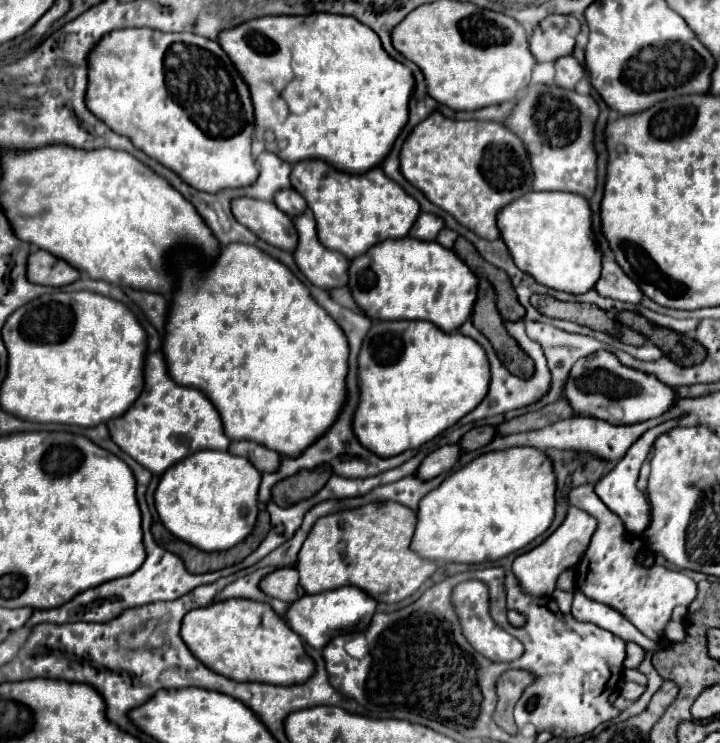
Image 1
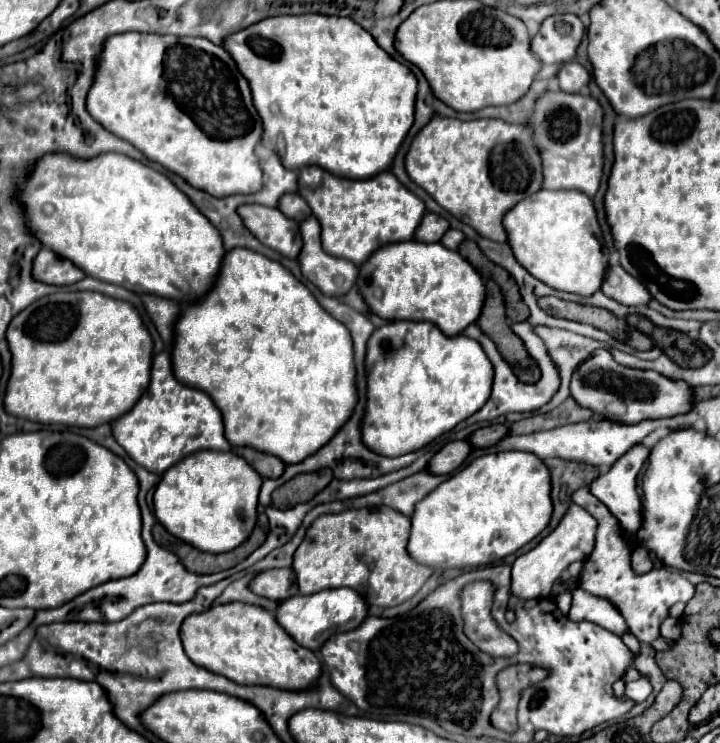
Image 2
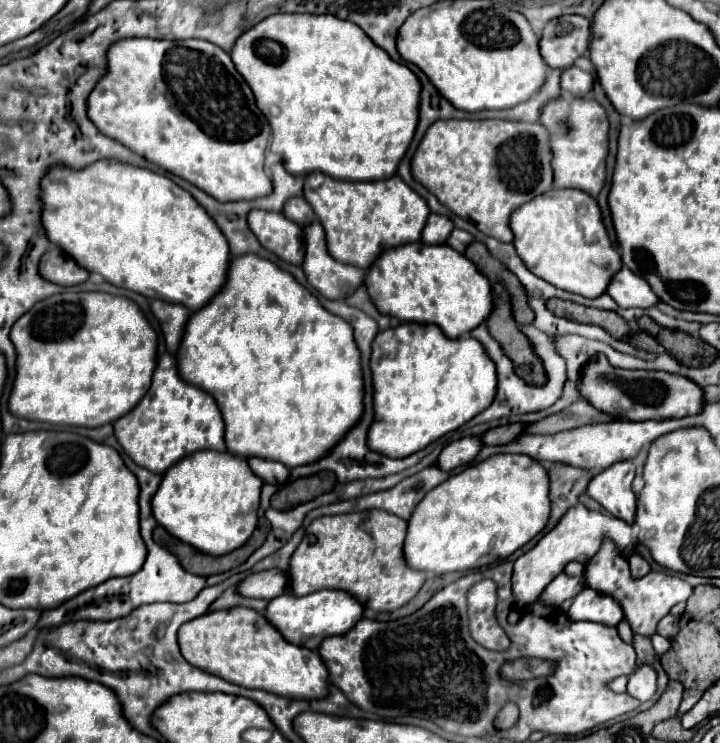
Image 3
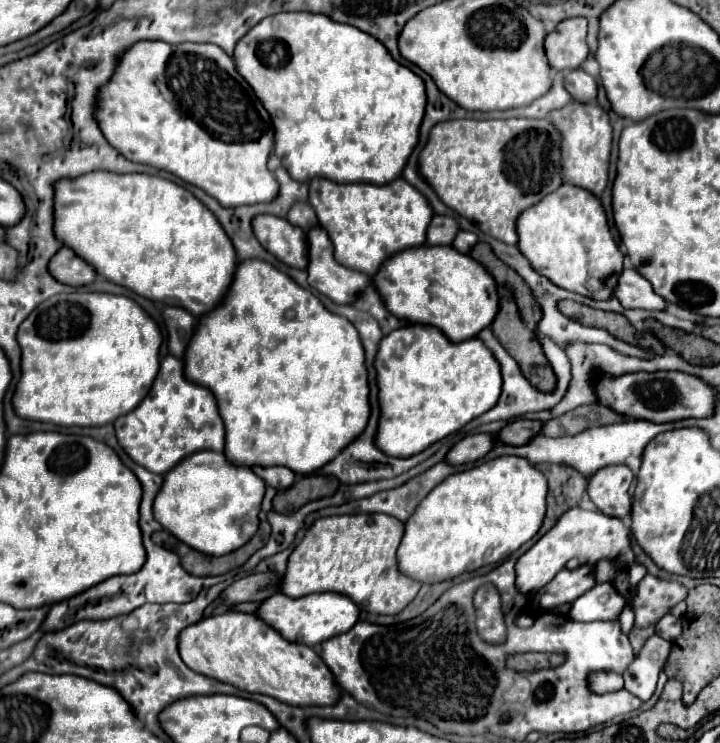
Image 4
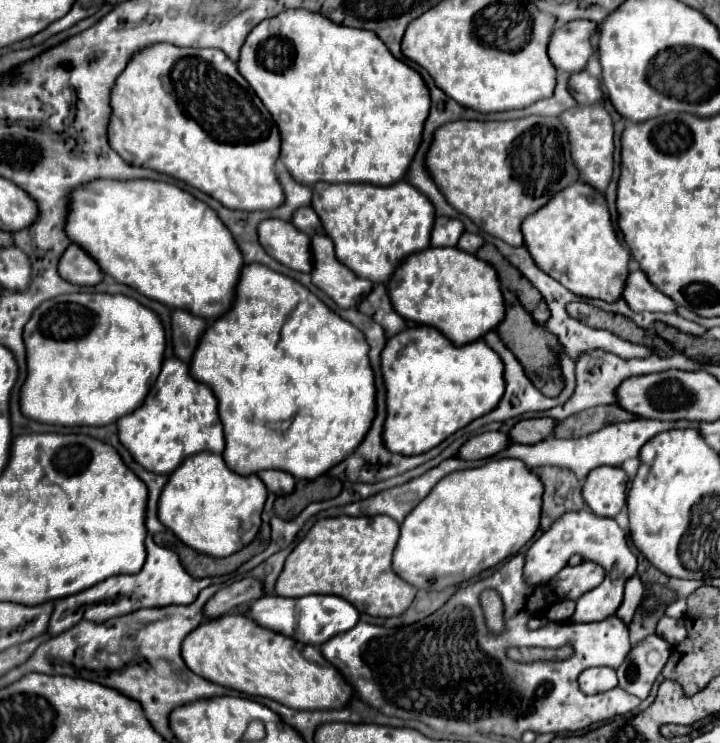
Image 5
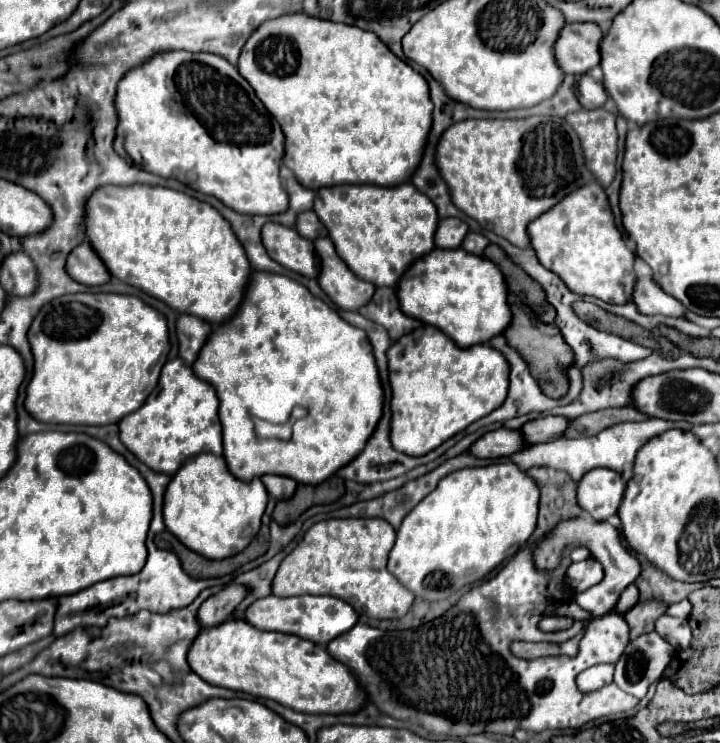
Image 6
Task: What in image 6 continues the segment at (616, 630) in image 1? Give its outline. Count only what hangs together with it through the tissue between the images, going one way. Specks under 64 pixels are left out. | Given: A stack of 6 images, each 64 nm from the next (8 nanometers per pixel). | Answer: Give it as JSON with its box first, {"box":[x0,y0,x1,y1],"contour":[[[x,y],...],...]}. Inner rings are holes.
{"box":[534,518,640,618],"contour":[[[568,518],[568,522],[558,522],[536,546],[534,546],[534,564],[538,570],[549,571],[556,568],[562,554],[570,548],[584,546],[590,550],[590,556],[596,558],[604,566],[604,580],[578,596],[578,606],[592,614],[592,618],[600,618],[614,610],[622,590],[632,584],[640,574],[638,558],[624,546],[620,530],[608,522],[588,522],[584,518]]]}

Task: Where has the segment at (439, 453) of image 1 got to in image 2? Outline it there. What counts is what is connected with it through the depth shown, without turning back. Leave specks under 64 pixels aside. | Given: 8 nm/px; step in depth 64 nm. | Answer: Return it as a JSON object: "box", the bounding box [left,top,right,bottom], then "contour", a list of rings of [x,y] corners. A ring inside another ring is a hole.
{"box":[426,440,472,474],"contour":[[[454,440],[448,442],[444,448],[440,448],[428,462],[426,470],[430,474],[450,474],[454,472],[470,454],[472,446],[466,440]]]}

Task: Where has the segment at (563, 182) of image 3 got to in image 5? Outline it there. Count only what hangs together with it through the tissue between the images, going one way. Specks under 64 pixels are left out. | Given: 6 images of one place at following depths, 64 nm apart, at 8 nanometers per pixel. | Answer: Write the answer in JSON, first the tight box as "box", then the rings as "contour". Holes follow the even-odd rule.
{"box":[560,106,614,194],"contour":[[[576,106],[566,112],[562,112],[560,122],[564,122],[564,128],[568,130],[568,142],[572,146],[572,160],[576,160],[576,166],[580,170],[580,180],[604,194],[610,178],[612,178],[612,154],[614,154],[614,130],[612,130],[612,118],[604,110],[604,106]]]}

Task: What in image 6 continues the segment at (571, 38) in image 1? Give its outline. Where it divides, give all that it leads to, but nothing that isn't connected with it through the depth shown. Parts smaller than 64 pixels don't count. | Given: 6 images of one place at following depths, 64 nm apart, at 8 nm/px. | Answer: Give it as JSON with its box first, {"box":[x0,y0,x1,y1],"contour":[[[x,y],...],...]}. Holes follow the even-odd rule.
{"box":[554,22,604,74],"contour":[[[576,22],[566,24],[560,30],[554,56],[558,66],[566,74],[586,74],[590,68],[600,64],[600,40],[604,32],[594,22]]]}

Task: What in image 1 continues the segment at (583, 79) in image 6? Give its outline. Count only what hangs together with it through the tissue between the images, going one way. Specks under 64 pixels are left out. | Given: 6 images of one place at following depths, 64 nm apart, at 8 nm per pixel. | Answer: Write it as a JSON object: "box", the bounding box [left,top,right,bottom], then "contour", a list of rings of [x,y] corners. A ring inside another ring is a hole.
{"box":[556,54,584,90],"contour":[[[572,54],[556,60],[556,84],[558,86],[572,90],[576,82],[582,78],[582,74],[584,74],[584,68]]]}

